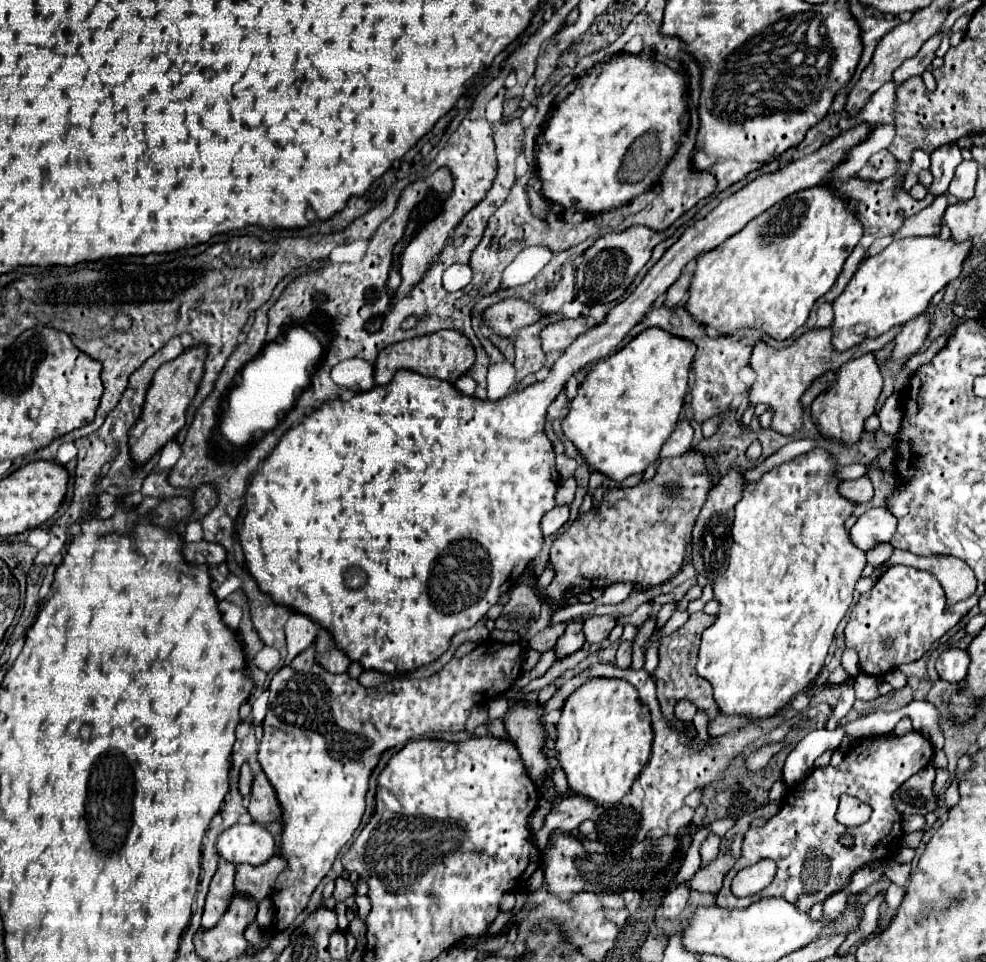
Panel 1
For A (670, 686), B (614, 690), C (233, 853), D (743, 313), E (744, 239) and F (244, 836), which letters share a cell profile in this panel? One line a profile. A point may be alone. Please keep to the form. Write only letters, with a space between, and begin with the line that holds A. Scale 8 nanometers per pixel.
A
B
C F
D E

